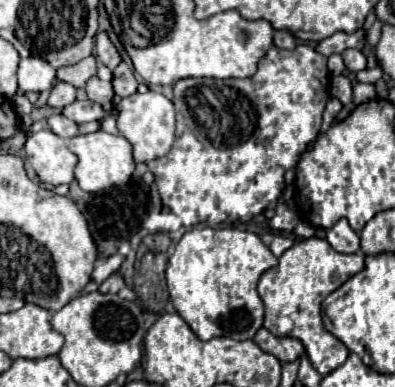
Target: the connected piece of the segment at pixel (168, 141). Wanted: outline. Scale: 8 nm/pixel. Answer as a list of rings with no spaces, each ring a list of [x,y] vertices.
[[[134,93],[118,103],[118,131],[132,143],[134,161],[152,161],[164,157],[174,145],[174,127],[176,127],[176,111],[170,99],[162,93]]]

